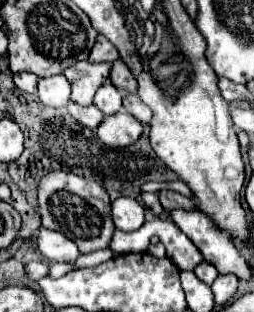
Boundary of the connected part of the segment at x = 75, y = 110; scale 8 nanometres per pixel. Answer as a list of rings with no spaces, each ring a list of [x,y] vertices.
[[[69,102],[69,114],[71,114],[79,124],[83,124],[83,126],[87,126],[87,128],[91,128],[91,130],[95,130],[95,128],[99,126],[99,122],[103,120],[103,114],[101,114],[95,106],[83,108],[83,106],[73,104],[73,102]]]

